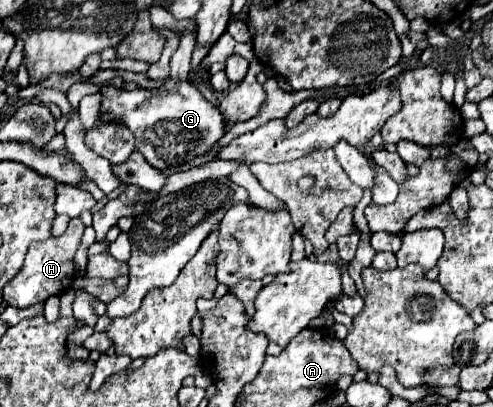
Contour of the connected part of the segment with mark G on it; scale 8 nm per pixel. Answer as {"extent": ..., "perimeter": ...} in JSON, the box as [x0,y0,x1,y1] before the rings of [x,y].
{"extent":[101,28,225,170],"perimeter":[[[197,28],[183,30],[181,42],[177,52],[173,54],[173,66],[171,66],[171,80],[163,84],[161,90],[149,92],[149,90],[135,90],[135,92],[123,92],[114,86],[104,86],[103,104],[101,110],[109,112],[111,118],[121,118],[129,130],[133,130],[137,138],[137,150],[145,156],[145,160],[159,170],[175,170],[185,166],[197,156],[205,156],[213,144],[223,138],[225,134],[225,120],[223,114],[211,102],[207,102],[189,82],[189,62],[195,48],[195,34]]]}

